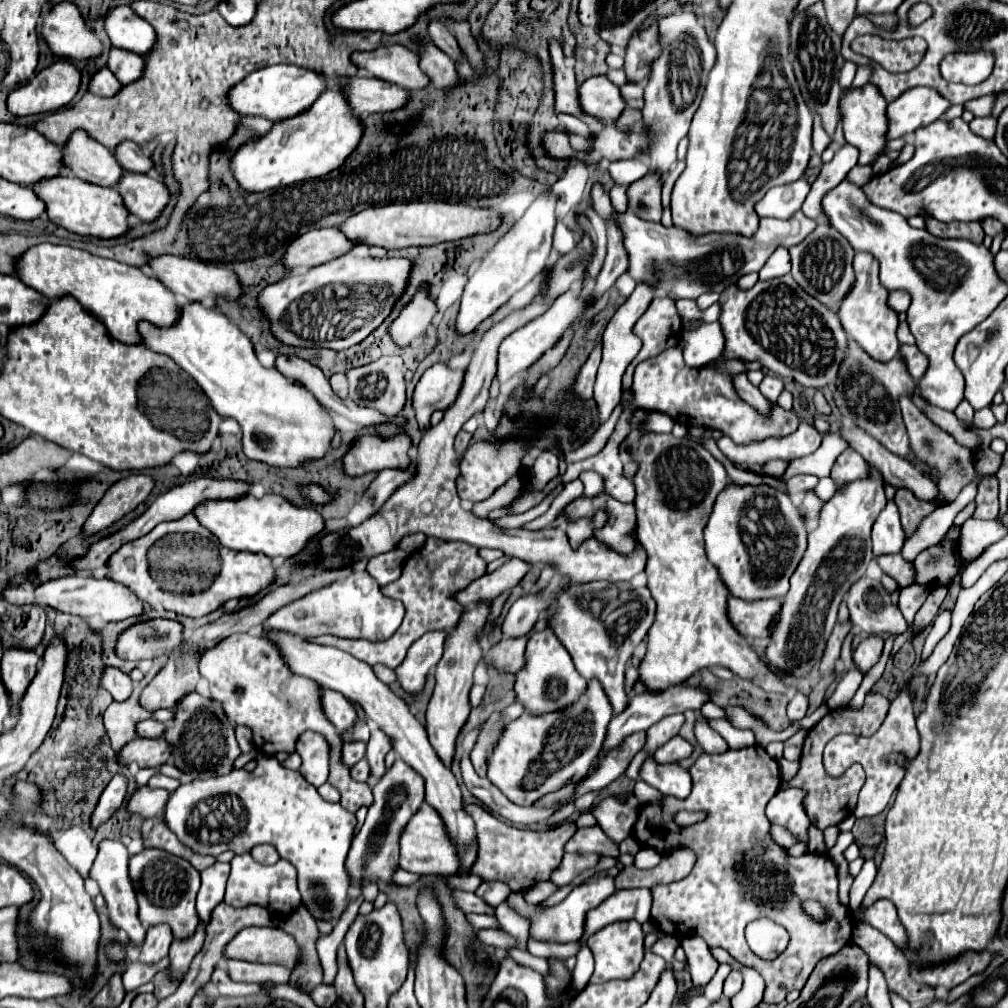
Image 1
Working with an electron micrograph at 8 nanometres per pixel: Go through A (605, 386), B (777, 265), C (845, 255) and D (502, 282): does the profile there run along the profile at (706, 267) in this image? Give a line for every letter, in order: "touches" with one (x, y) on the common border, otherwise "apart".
A: touches (650, 284)
B: touches (770, 255)
C: touches (806, 237)
D: apart

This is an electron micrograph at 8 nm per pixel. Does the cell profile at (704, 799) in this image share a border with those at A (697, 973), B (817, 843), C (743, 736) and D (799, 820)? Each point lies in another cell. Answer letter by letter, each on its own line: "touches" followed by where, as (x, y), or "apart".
A: touches (700, 938)
B: touches (816, 853)
C: touches (742, 747)
D: touches (765, 808)

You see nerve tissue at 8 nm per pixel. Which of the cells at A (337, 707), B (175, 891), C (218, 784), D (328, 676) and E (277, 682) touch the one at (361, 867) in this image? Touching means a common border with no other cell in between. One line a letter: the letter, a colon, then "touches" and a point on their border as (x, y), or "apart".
A: apart
B: apart
C: touches (346, 864)
D: touches (417, 773)
E: touches (372, 796)

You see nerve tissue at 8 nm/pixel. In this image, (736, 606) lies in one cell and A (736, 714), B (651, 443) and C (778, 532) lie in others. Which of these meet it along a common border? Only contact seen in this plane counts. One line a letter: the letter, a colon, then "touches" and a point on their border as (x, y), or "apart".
A: apart
B: touches (731, 620)
C: touches (754, 600)

